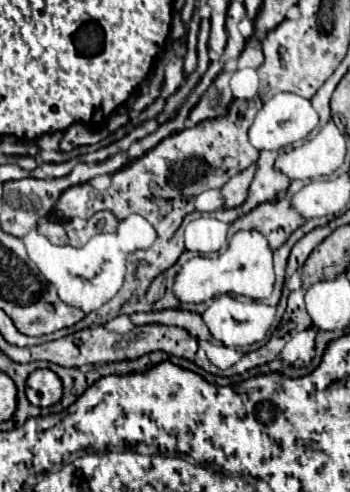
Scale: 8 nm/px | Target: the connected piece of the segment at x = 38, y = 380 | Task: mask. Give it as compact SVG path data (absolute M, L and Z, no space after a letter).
M36 369L26 383L26 397L32 405L50 407L62 399L62 381L50 369Z

